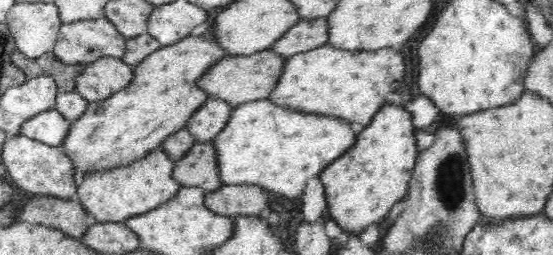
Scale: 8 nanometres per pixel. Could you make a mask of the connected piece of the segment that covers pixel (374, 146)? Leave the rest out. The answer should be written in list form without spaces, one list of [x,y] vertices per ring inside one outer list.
[[[385,104],[376,116],[373,116],[369,125],[357,128],[355,146],[321,172],[319,177],[325,189],[328,219],[335,220],[345,233],[359,235],[375,222],[382,224],[393,204],[402,200],[405,194],[408,194],[408,184],[419,154],[417,141],[415,141],[415,129],[411,114],[405,107],[397,106],[397,104]]]

